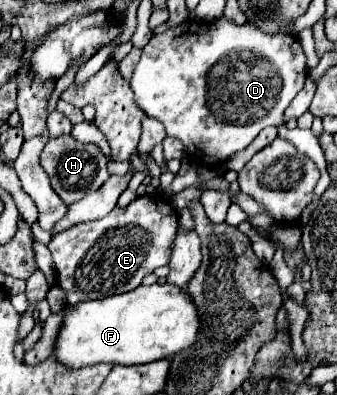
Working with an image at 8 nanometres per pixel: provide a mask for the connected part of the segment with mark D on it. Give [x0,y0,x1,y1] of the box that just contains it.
[130,17,306,165]

